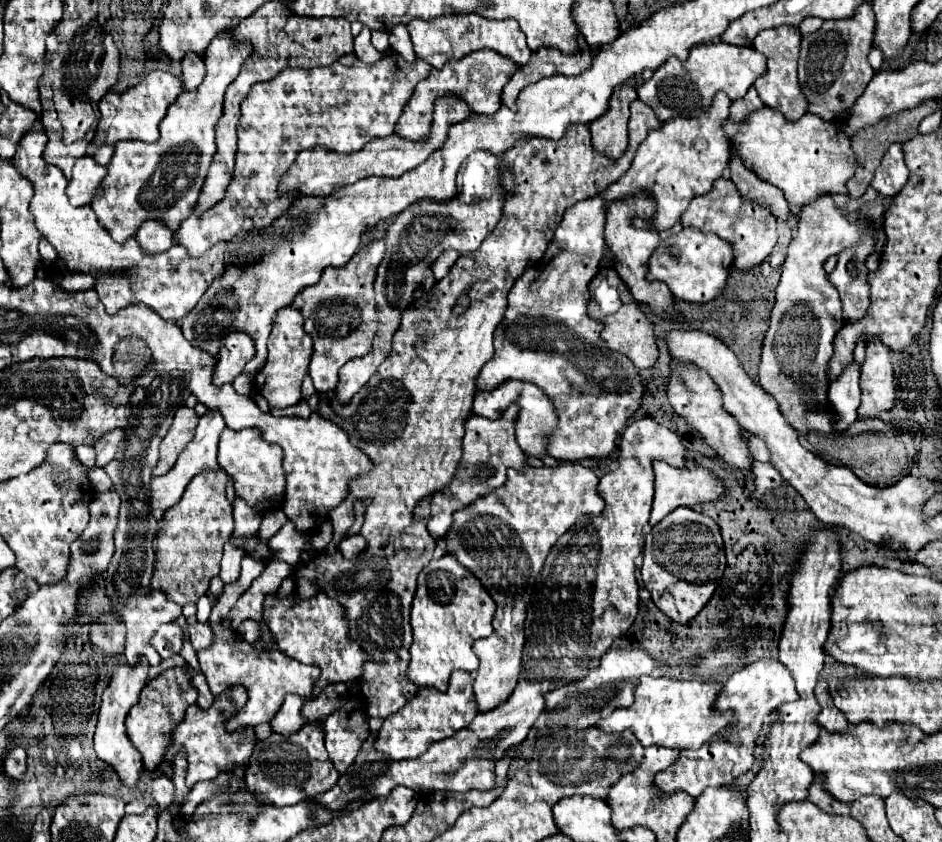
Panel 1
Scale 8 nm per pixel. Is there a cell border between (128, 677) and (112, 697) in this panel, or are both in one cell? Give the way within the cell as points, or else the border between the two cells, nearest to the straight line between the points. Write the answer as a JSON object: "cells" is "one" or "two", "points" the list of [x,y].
{"cells":"one","points":[[122,687]]}

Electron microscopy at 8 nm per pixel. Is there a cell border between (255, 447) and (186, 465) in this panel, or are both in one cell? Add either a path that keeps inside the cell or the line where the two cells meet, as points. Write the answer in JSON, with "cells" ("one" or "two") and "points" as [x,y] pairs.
{"cells":"two","points":[[221,469],[221,465],[218,461],[218,443],[220,440],[220,435],[226,427]]}

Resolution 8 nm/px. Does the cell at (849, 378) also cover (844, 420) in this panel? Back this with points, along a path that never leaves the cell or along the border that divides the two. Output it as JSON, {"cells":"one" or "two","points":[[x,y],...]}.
{"cells":"one","points":[[843,401]]}

